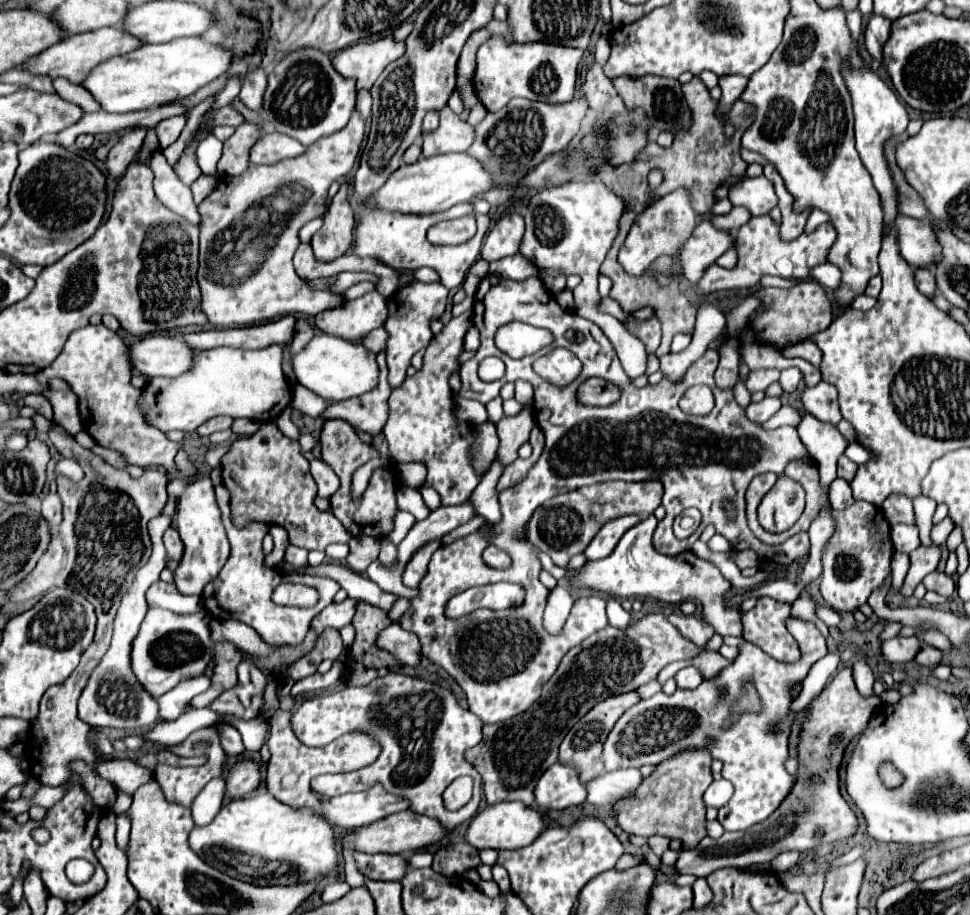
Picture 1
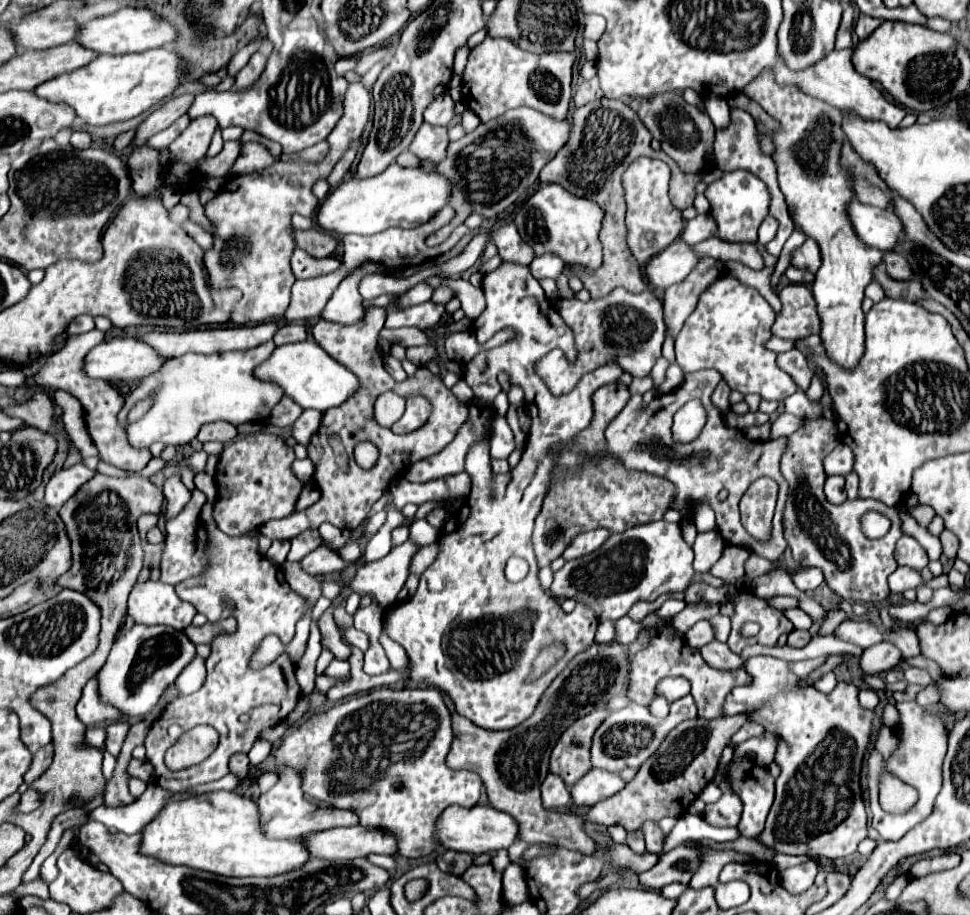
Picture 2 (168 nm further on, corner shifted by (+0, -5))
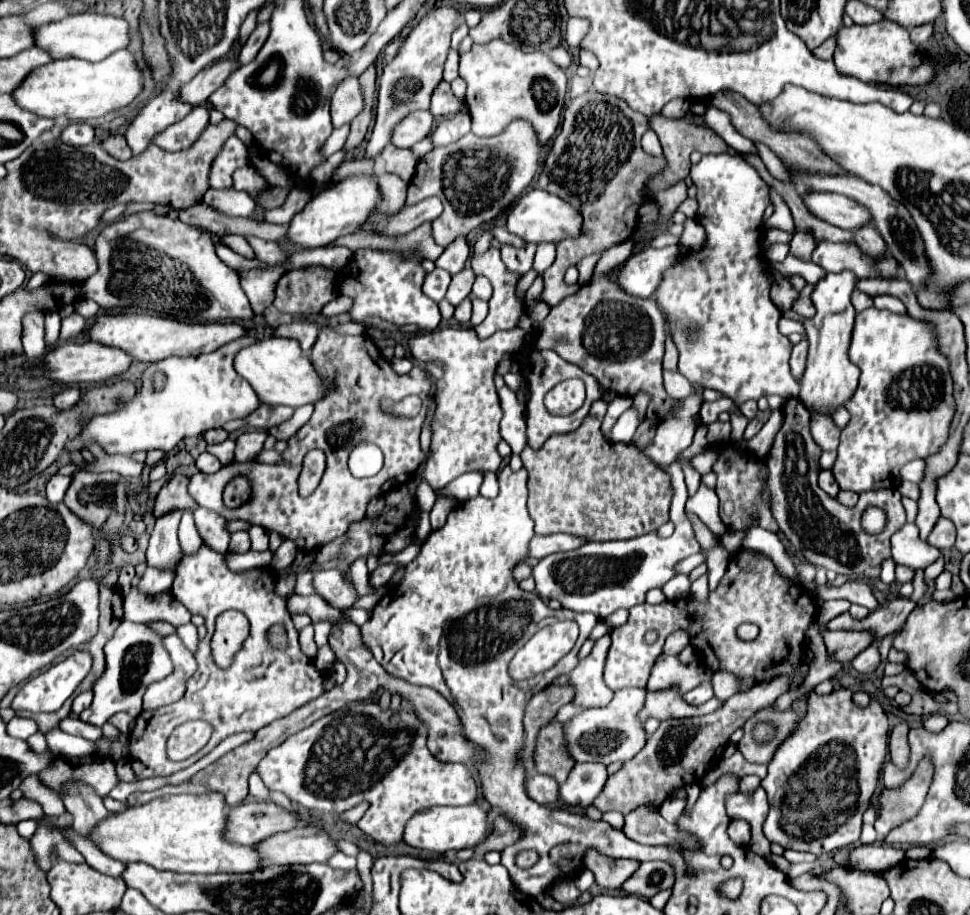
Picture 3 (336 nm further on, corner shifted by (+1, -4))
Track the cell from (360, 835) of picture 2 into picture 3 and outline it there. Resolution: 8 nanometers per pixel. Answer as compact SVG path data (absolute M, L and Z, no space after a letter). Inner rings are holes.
M316 826L292 828L272 834L270 838L262 840L256 850L260 856L260 868L326 862L338 852L334 840Z

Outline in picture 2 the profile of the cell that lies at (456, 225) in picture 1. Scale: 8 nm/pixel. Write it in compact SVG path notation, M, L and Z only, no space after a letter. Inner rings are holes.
M519 107L503 113L497 119L481 123L463 139L453 141L447 149L445 161L439 165L423 161L421 165L425 169L435 169L451 179L453 197L449 205L457 211L447 227L441 227L431 237L427 237L427 245L441 245L451 235L451 231L459 227L471 213L479 213L489 219L511 207L537 181L543 165L557 155L563 143L569 141L569 135L571 123L567 119L559 121L543 115L541 111Z

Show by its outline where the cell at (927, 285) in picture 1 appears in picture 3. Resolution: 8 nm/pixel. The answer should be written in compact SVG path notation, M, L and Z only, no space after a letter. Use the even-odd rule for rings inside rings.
M868 224L860 226L860 230L854 232L854 240L866 254L870 254L874 258L882 258L886 254L886 244L884 244L882 236L878 234L876 228L872 228Z

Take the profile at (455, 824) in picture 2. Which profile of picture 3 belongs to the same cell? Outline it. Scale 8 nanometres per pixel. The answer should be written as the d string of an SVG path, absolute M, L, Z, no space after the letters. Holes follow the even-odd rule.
M468 804L468 806L432 806L426 810L420 810L406 822L404 830L404 842L408 846L428 850L428 852L438 852L444 854L448 850L462 850L468 846L476 846L490 834L490 828L486 824L486 812L478 804Z

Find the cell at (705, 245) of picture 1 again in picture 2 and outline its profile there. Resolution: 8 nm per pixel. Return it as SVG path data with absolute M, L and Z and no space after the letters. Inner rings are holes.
M677 239L647 263L645 273L651 285L669 287L681 283L699 261L701 257L693 251L693 247L683 239Z

